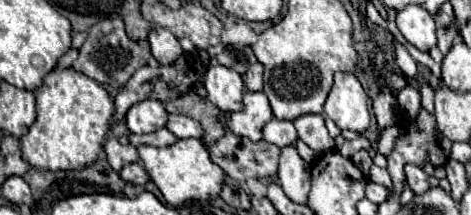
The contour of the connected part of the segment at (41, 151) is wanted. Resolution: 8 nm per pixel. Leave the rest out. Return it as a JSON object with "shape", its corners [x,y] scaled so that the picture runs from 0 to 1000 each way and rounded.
{"shape":[[[110,321],[76,423],[81,544],[42,647],[47,740],[76,786],[144,795],[183,786],[208,749],[242,535],[242,460],[200,367],[149,321]]]}

